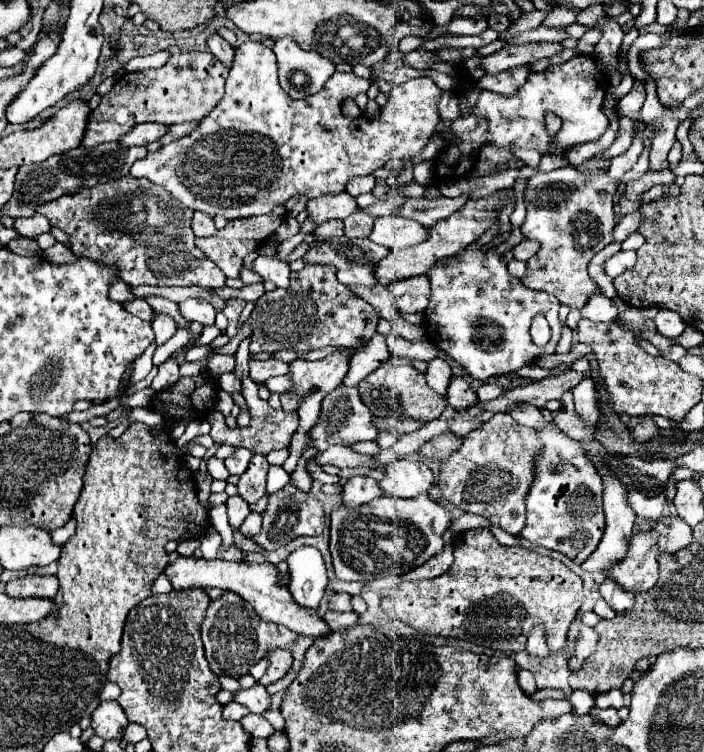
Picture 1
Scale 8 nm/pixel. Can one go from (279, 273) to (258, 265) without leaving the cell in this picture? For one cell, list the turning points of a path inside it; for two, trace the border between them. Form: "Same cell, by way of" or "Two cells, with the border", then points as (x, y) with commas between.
Same cell, by way of (269, 267)

